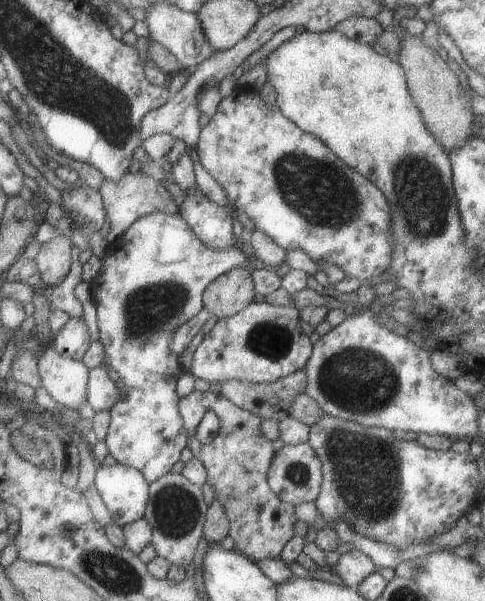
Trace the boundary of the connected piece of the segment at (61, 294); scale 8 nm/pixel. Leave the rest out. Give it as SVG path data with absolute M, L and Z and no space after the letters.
M75 258L71 272L57 286L48 288L52 307L54 310L69 312L72 318L84 317L84 309L78 306L74 289L82 283L82 263Z

